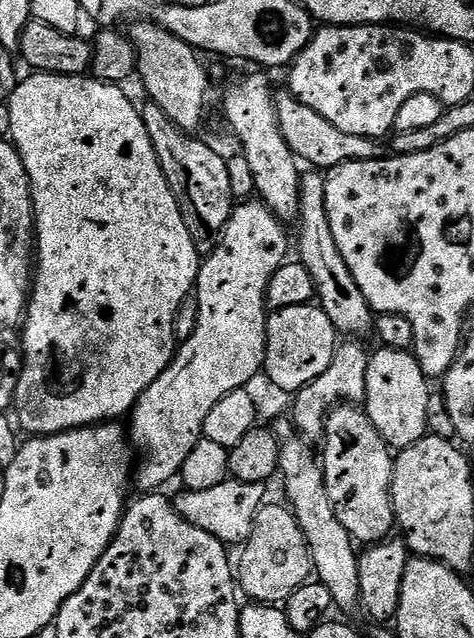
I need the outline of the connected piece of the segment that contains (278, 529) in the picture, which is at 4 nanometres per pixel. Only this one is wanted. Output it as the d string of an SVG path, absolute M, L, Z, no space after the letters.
M266 502L258 511L239 563L239 587L261 605L281 605L314 574L313 557L299 521L288 506Z

